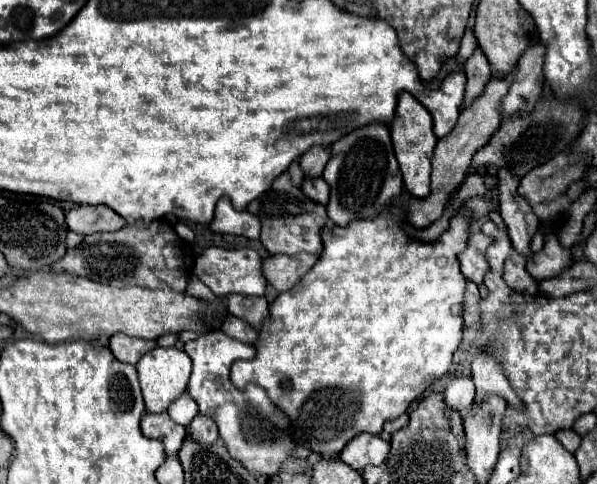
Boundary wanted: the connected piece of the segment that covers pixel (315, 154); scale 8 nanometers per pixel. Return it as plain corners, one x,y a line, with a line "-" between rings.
313,145
309,151
305,151
301,155
301,167
303,167
305,177
311,177
311,179
321,177
323,169
329,161
329,155
331,155
331,151
325,145

